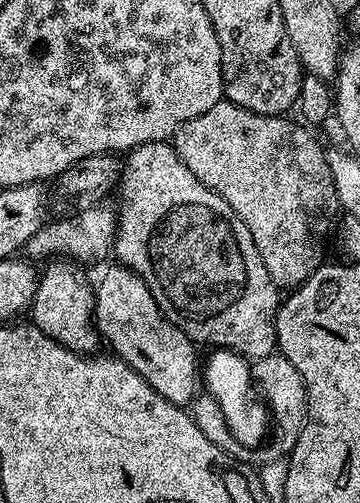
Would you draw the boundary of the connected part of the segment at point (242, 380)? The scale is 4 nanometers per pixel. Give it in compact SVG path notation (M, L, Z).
M214 349L212 351L208 362L206 360L203 370L203 384L205 388L209 388L209 393L216 404L221 410L226 426L232 434L233 439L238 442L240 447L255 448L264 444L266 441L268 432L271 428L270 411L268 410L266 403L258 396L255 389L255 384L251 374L251 367L248 359L237 352L229 351L227 349Z

